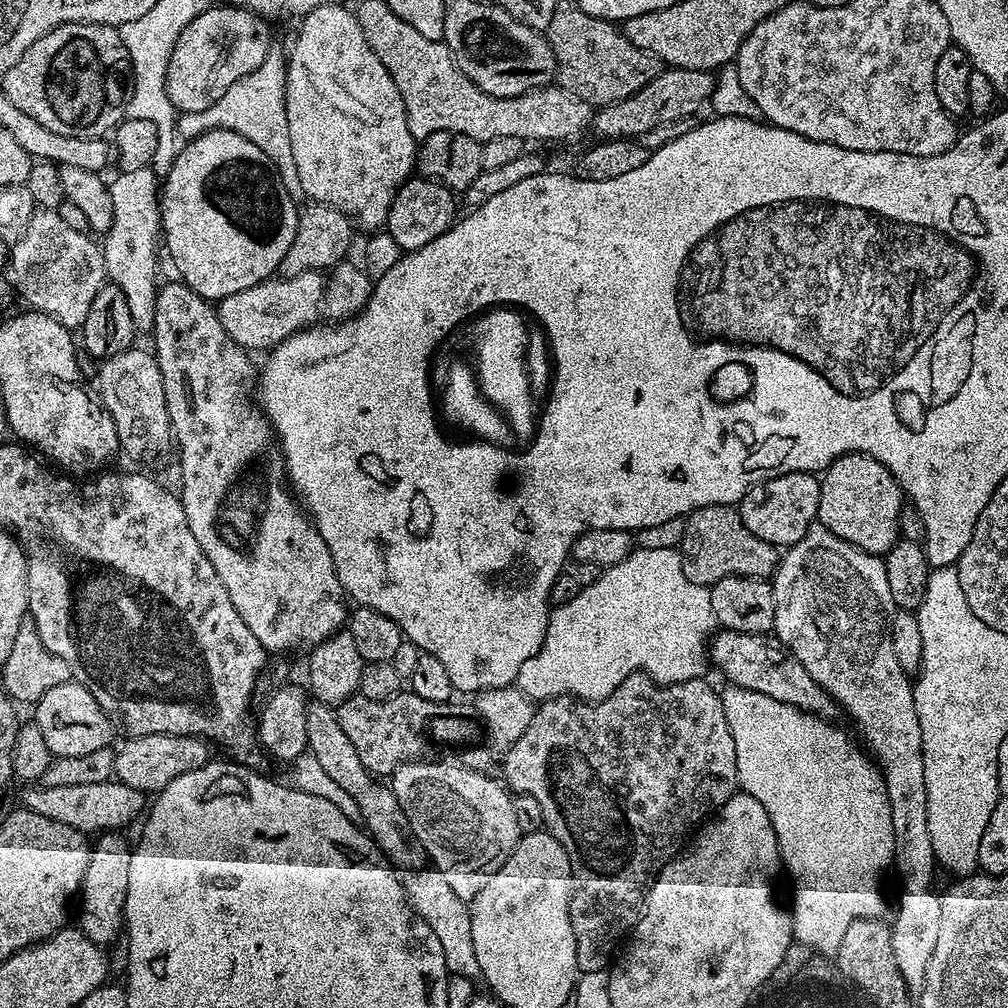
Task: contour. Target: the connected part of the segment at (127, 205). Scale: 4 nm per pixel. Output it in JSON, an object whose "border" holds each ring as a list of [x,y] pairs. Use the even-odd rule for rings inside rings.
{"border":[[[151,167],[133,172],[120,172],[116,181],[110,184],[110,202],[114,204],[114,218],[110,230],[103,237],[102,251],[104,254],[104,266],[106,276],[111,283],[126,294],[126,306],[130,306],[130,318],[134,320],[137,333],[151,333],[152,327],[156,325],[154,314],[154,302],[156,301],[156,244],[158,248],[158,233],[160,226],[160,202],[158,199],[158,176],[152,173]]]}

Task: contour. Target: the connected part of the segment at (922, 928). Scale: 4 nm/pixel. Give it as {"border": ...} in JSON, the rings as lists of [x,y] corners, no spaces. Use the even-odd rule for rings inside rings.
{"border":[[[817,522],[810,526],[810,530],[806,530],[802,542],[792,545],[781,555],[780,564],[776,567],[770,583],[774,590],[774,622],[776,623],[774,635],[776,639],[781,640],[788,647],[790,654],[794,654],[794,658],[798,658],[798,662],[802,662],[802,666],[806,666],[806,674],[810,674],[810,678],[814,678],[814,682],[818,686],[822,686],[822,690],[826,690],[843,711],[844,708],[848,711],[849,718],[860,727],[860,732],[864,735],[865,741],[863,740],[863,743],[865,745],[868,743],[872,747],[873,753],[871,752],[871,755],[874,757],[875,763],[882,769],[884,794],[890,802],[892,821],[894,822],[894,846],[896,851],[892,853],[892,864],[894,865],[894,872],[896,868],[897,878],[900,879],[900,893],[896,896],[896,914],[894,922],[890,924],[892,949],[894,950],[899,974],[906,982],[909,991],[918,992],[925,984],[926,967],[930,964],[935,943],[938,942],[938,917],[942,914],[942,902],[940,901],[941,893],[932,889],[932,874],[934,870],[937,871],[938,865],[936,855],[932,849],[930,826],[926,822],[926,778],[922,766],[922,726],[918,726],[918,710],[914,706],[914,694],[912,693],[913,681],[910,679],[909,673],[904,672],[902,666],[898,666],[898,658],[894,658],[894,646],[890,646],[888,625],[892,622],[894,605],[890,598],[890,586],[886,583],[886,566],[879,555],[863,552],[858,546],[830,534],[830,530],[826,530],[824,524]]]}

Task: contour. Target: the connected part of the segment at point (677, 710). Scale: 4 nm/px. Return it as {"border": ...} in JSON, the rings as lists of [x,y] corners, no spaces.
{"border":[[[635,672],[633,676],[626,677],[605,700],[589,702],[578,700],[575,696],[554,696],[551,700],[543,701],[533,711],[530,726],[526,726],[526,734],[522,734],[522,738],[518,738],[518,742],[514,742],[511,748],[503,753],[503,783],[513,793],[530,794],[542,805],[545,829],[552,833],[552,837],[560,843],[562,850],[566,850],[570,858],[570,870],[572,871],[570,926],[574,930],[576,967],[580,972],[602,972],[613,963],[622,941],[640,920],[649,884],[675,858],[677,852],[685,847],[693,829],[705,818],[711,817],[716,809],[722,807],[737,791],[734,738],[726,722],[726,710],[722,710],[720,692],[712,689],[706,681],[707,679],[701,678],[661,686],[643,672]]]}

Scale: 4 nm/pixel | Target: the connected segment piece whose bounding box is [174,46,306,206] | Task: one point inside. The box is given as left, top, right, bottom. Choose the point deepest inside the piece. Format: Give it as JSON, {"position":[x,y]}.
{"position":[255,106]}

